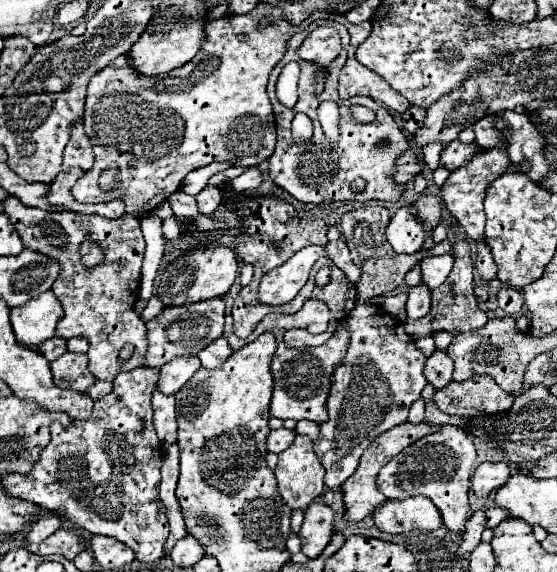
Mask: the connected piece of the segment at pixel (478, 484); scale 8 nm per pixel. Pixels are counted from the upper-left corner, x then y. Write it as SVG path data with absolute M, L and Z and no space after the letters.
M484 462L474 470L472 492L476 496L486 498L490 492L504 486L504 482L508 482L508 478L510 478L510 468L506 464L502 464L502 462L500 464Z

